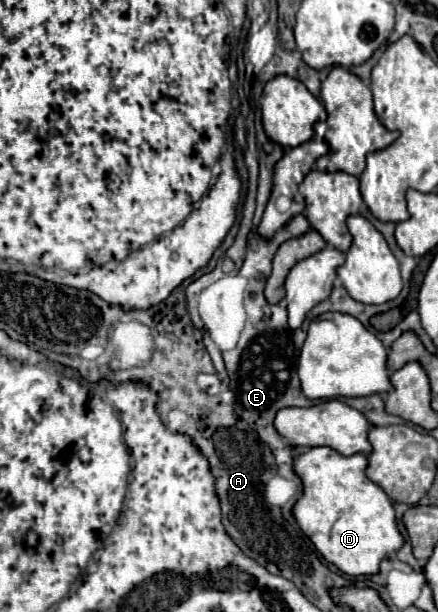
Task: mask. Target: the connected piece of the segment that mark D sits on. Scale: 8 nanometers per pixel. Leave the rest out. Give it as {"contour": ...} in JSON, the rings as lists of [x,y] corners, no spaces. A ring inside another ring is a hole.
{"contour":[[[313,447],[311,451],[307,451],[305,455],[295,459],[295,471],[303,481],[303,495],[297,501],[293,515],[299,521],[303,533],[313,541],[313,545],[317,547],[317,551],[333,565],[337,565],[343,573],[351,575],[351,577],[359,577],[359,575],[375,575],[379,573],[379,563],[383,559],[389,559],[393,553],[397,553],[405,539],[399,531],[397,525],[397,515],[395,515],[395,507],[393,501],[385,495],[385,491],[373,483],[367,477],[367,455],[351,455],[345,457],[337,451],[333,451],[331,447]]]}

